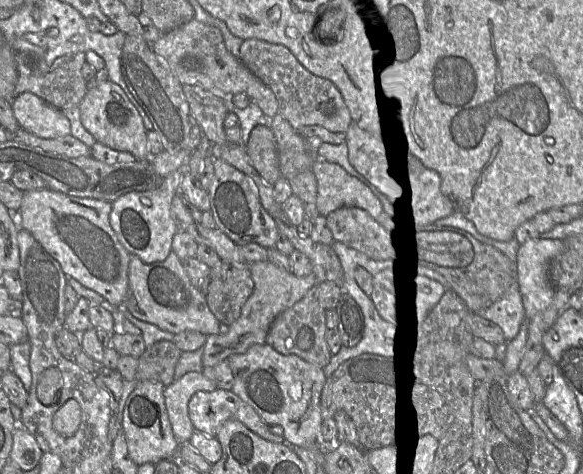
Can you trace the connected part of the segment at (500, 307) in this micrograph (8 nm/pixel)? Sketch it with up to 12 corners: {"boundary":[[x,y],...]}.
{"boundary":[[518,279],[475,314],[498,325],[506,342],[526,320]]}

